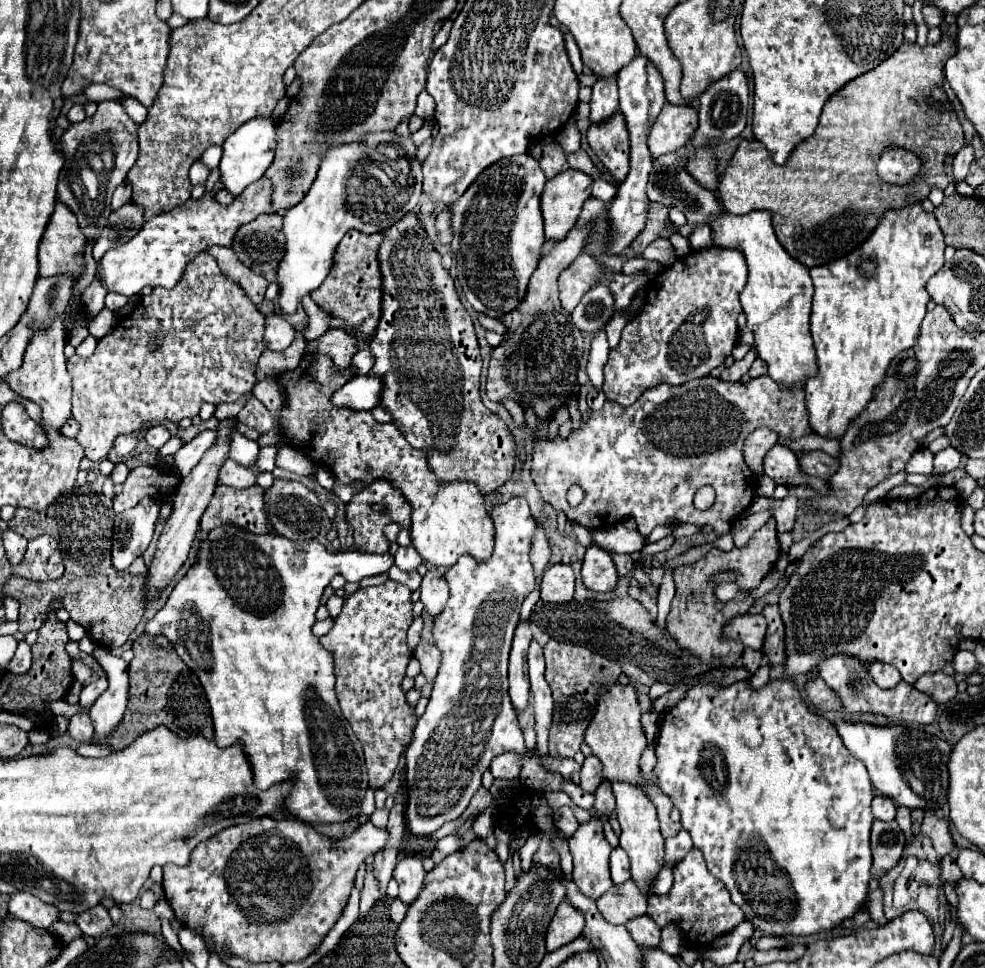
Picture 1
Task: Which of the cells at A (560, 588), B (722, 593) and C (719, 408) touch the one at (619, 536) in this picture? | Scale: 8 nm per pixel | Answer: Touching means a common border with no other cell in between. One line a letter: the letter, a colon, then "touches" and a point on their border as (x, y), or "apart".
A: apart
B: apart
C: touches (606, 526)

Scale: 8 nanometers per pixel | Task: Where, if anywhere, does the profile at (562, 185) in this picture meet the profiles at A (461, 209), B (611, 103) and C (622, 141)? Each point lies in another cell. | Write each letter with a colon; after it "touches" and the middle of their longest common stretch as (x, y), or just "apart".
A: touches (541, 212)
B: apart
C: apart

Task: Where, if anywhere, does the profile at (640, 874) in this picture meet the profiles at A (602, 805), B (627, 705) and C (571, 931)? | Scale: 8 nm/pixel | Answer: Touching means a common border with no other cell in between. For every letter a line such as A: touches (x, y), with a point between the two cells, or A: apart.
A: touches (612, 793)
B: touches (626, 781)
C: apart

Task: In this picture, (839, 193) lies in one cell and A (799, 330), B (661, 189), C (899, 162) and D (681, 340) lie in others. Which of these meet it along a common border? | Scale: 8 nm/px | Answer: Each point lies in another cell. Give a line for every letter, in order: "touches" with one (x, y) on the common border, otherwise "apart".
A: touches (774, 232)
B: touches (719, 202)
C: touches (906, 150)
D: apart

